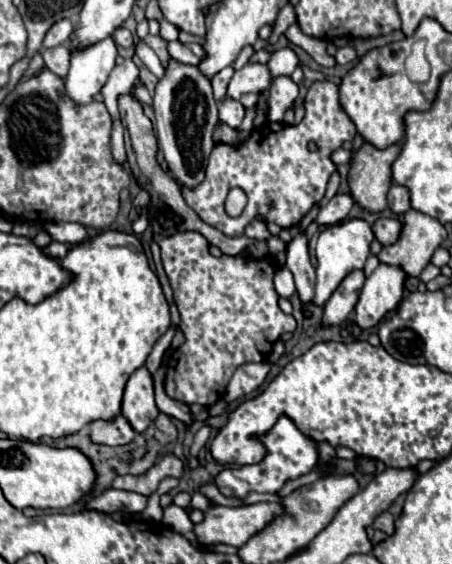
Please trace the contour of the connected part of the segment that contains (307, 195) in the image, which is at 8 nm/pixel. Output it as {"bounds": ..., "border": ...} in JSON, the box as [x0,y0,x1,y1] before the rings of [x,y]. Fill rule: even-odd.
{"bounds":[180,80,356,236],"border":[[[328,80],[314,82],[310,86],[310,96],[306,96],[306,114],[300,124],[288,126],[276,122],[274,130],[270,130],[268,124],[262,124],[236,146],[218,142],[210,154],[206,178],[200,182],[202,186],[180,186],[182,196],[206,224],[218,228],[226,236],[242,236],[244,228],[256,216],[264,216],[270,222],[284,222],[286,226],[294,226],[302,220],[304,214],[308,214],[314,204],[322,200],[326,184],[336,172],[336,164],[332,162],[330,154],[354,136],[356,126],[352,124],[352,120],[348,120],[344,108],[340,108],[338,86]],[[308,142],[316,142],[314,152],[308,150]],[[234,186],[242,186],[248,196],[248,206],[238,218],[230,218],[224,212],[224,198]]]}

